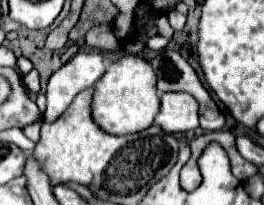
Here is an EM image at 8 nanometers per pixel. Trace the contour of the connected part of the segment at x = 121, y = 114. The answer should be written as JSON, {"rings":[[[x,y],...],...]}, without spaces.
{"rings":[[[124,54],[114,60],[108,72],[94,84],[92,118],[108,134],[128,136],[152,126],[154,116],[160,110],[160,96],[156,90],[156,74],[152,66],[134,54]]]}

